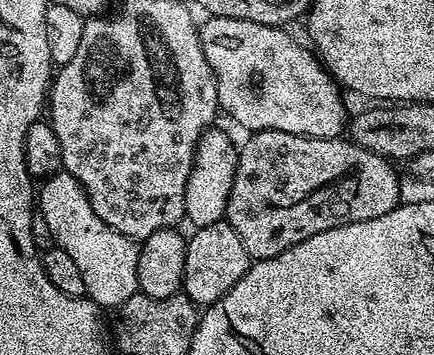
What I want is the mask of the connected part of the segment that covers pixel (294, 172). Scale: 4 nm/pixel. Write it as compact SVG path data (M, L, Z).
M259 130L248 135L245 147L237 156L237 171L231 184L225 218L235 228L239 241L250 259L260 260L279 256L303 240L311 240L319 232L339 228L343 224L355 224L363 220L375 220L375 216L387 216L399 205L401 178L393 171L390 159L367 152L362 146L340 138L308 138L302 134Z

